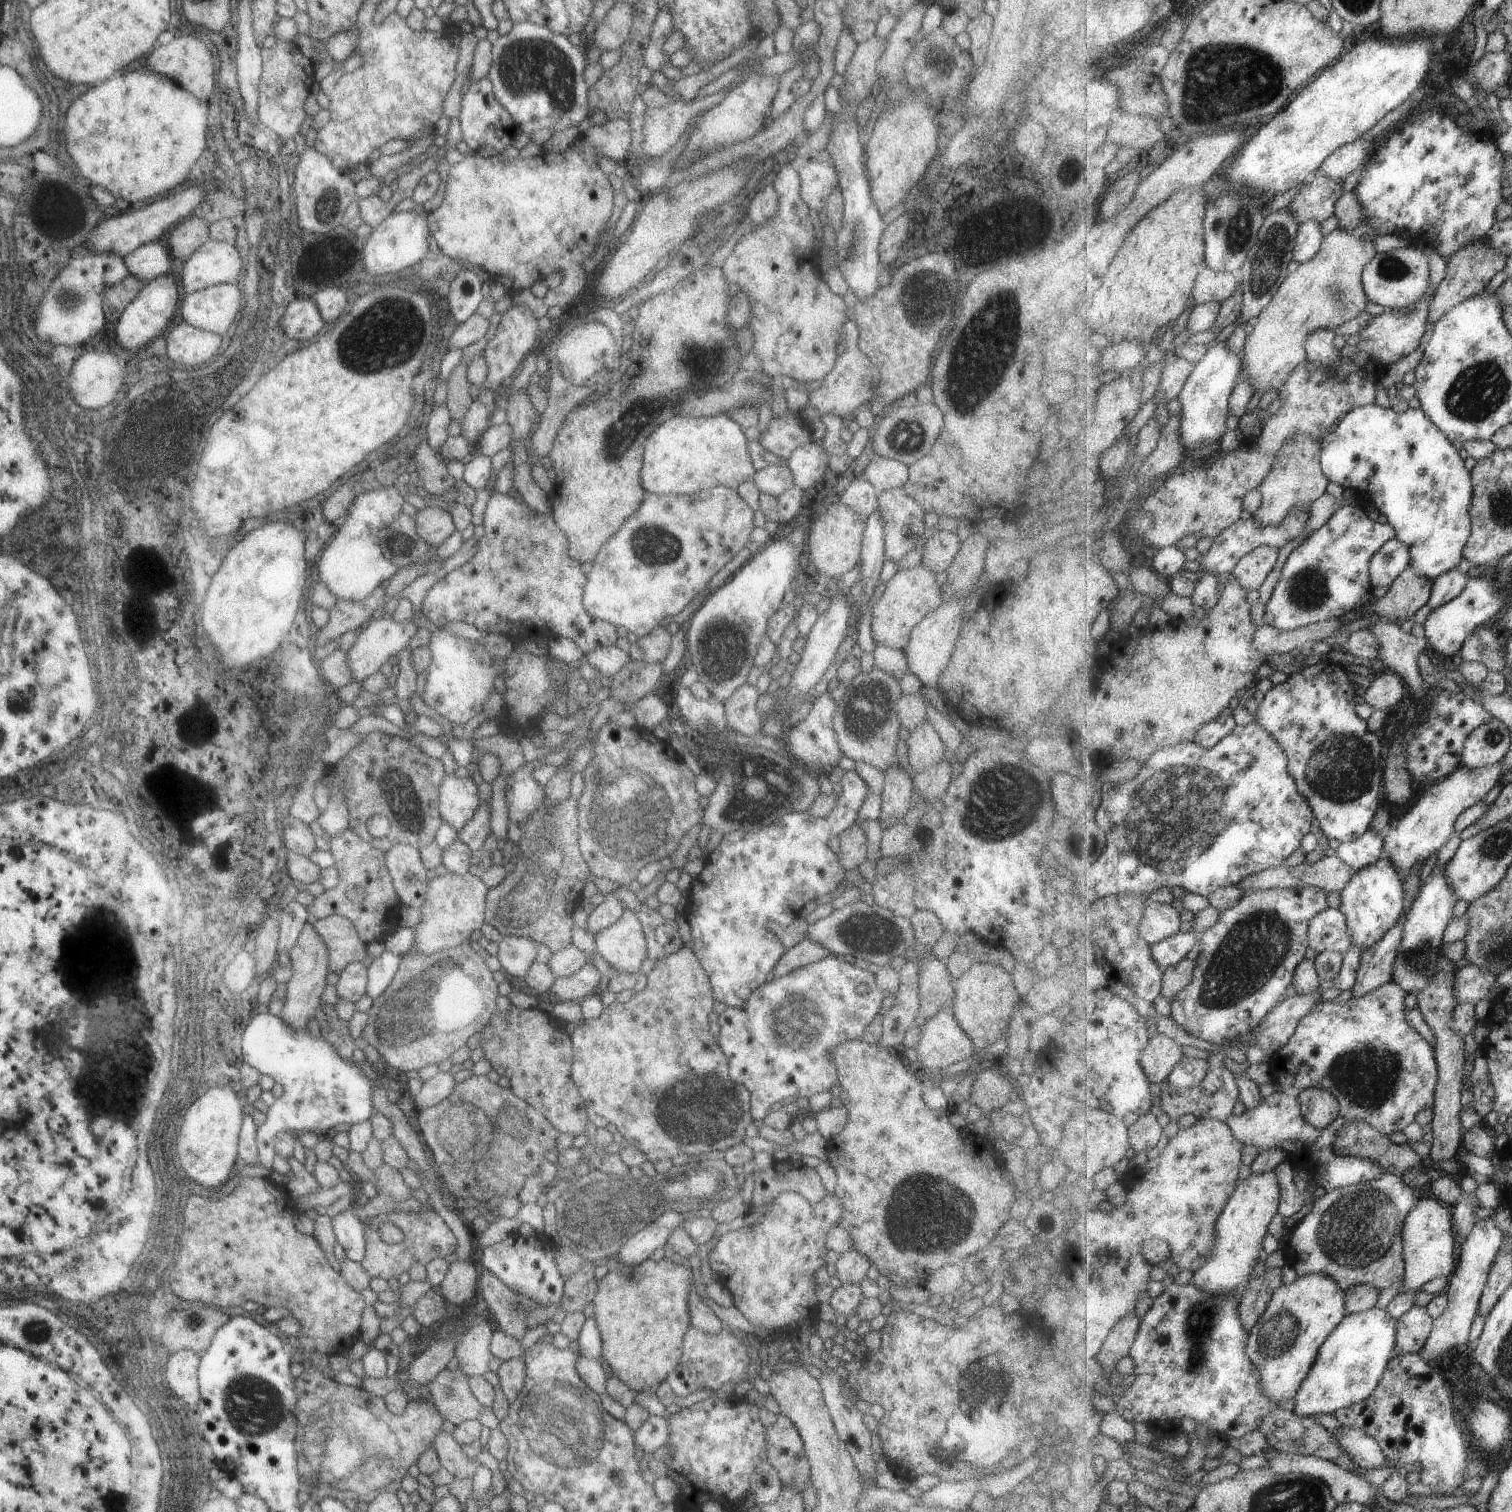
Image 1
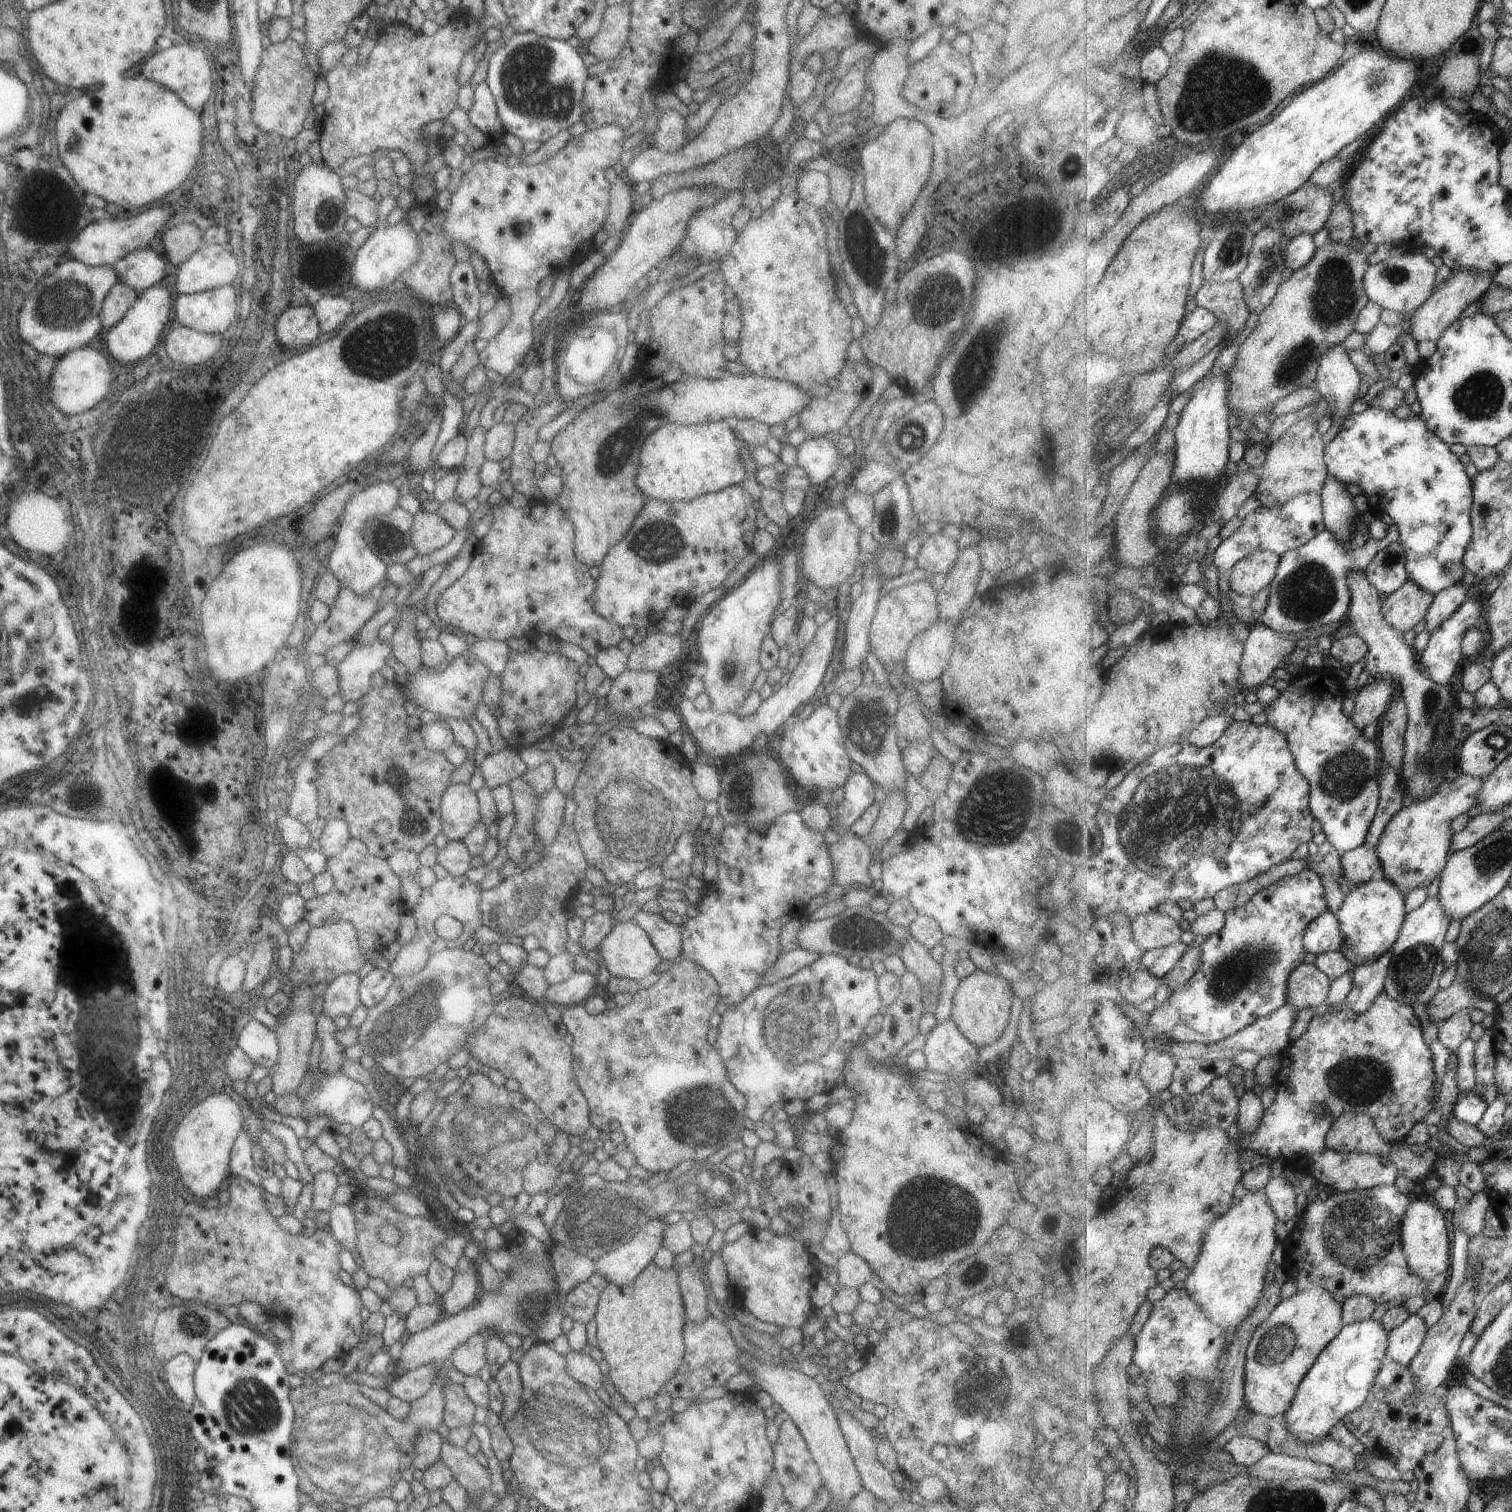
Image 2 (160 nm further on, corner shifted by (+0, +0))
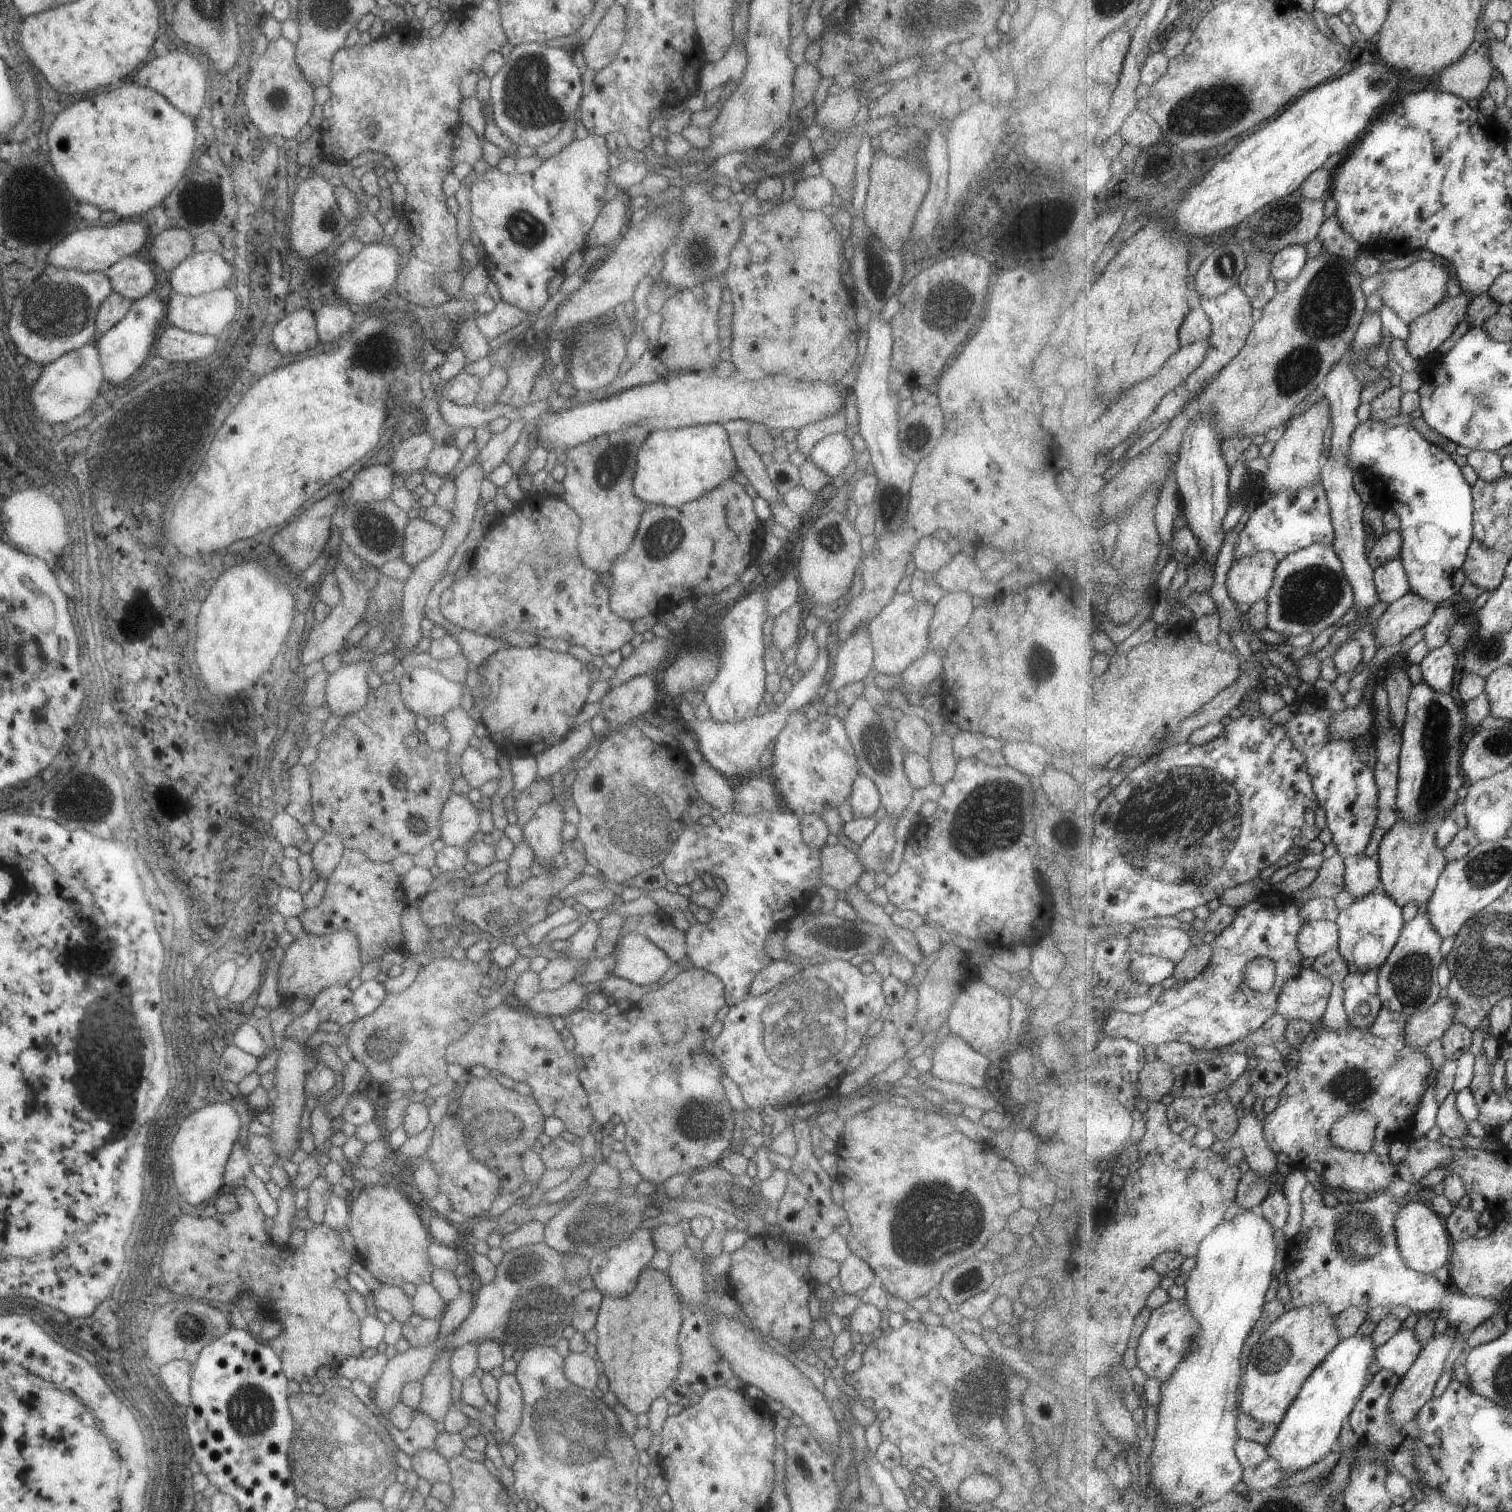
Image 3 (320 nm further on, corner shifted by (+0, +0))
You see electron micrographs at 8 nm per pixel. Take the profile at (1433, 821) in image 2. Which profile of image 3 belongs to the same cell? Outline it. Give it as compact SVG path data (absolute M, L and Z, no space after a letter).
M1401 818L1394 829L1383 838L1379 850L1380 890L1385 891L1399 906L1414 903L1425 906L1431 901L1448 861L1445 850L1437 844L1437 830L1441 822L1409 822Z

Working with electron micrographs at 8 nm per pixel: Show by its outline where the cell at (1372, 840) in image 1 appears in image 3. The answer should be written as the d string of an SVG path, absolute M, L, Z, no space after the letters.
M1366 853L1349 856L1345 860L1344 875L1346 890L1354 899L1367 896L1369 892L1380 889L1380 863Z

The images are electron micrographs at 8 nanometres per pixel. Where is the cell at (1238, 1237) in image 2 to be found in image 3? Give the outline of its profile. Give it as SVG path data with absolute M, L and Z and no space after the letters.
M1245 1209L1231 1220L1223 1220L1199 1248L1196 1267L1189 1273L1185 1284L1185 1300L1191 1313L1202 1324L1202 1333L1195 1337L1189 1356L1179 1364L1173 1376L1159 1384L1160 1394L1155 1402L1159 1418L1154 1450L1149 1458L1152 1465L1151 1485L1161 1492L1163 1500L1169 1504L1168 1510L1181 1504L1190 1504L1194 1509L1202 1508L1209 1502L1221 1500L1243 1481L1245 1470L1235 1450L1240 1440L1238 1419L1244 1376L1243 1348L1262 1318L1265 1294L1273 1284L1275 1258L1277 1244L1274 1227L1258 1210Z

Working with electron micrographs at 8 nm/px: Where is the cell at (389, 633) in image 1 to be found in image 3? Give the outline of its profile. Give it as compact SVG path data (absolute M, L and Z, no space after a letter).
M359 660L340 666L329 673L324 689L324 703L329 707L330 716L343 718L365 707L370 688L366 675L370 662Z

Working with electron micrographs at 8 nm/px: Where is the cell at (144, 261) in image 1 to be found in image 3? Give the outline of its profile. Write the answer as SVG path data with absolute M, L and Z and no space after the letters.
M133 254L120 258L102 273L114 293L134 301L152 290L155 276L151 267L149 260Z

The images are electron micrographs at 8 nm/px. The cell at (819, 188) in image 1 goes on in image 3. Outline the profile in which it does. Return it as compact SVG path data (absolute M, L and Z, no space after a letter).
M823 176L797 177L790 200L795 207L821 211L830 203L833 193L833 186Z

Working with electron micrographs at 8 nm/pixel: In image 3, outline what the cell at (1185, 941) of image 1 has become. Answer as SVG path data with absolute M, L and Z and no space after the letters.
M1136 955L1131 964L1130 974L1138 982L1155 986L1167 980L1169 976L1174 977L1177 963L1167 958L1154 955Z

